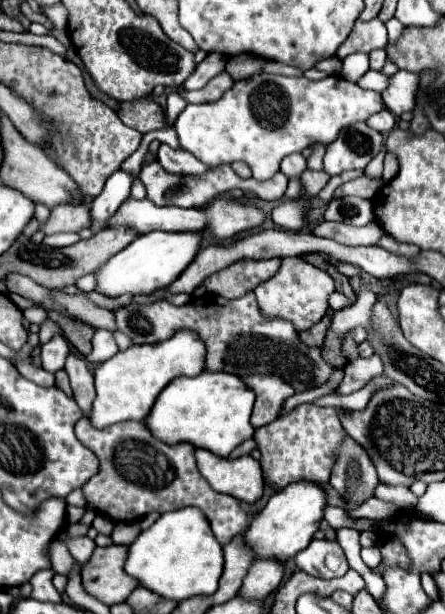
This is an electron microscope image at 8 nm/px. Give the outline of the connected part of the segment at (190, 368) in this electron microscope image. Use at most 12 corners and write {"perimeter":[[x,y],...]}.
{"perimeter":[[194,330],[130,346],[94,370],[90,422],[144,420],[178,376],[204,372]]}

